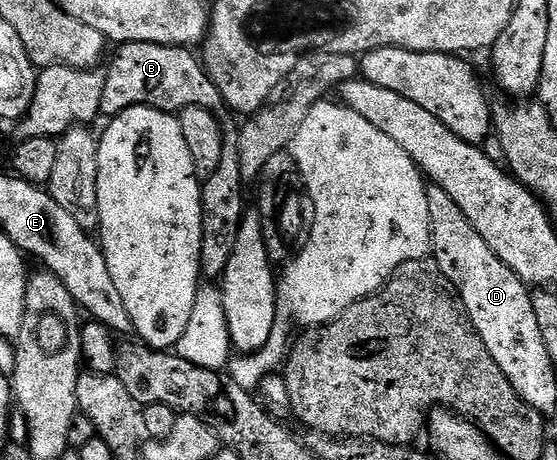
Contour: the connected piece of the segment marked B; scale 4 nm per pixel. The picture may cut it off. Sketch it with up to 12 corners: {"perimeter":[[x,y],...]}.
{"perimeter":[[123,43],[102,116],[210,111],[221,160],[201,184],[201,274],[220,280],[247,210],[238,120],[190,48]]}

